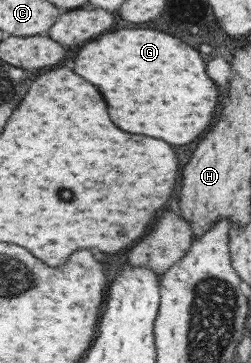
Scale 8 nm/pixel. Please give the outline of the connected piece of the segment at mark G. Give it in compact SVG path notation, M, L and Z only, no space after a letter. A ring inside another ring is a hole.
M110 30L104 36L84 43L78 54L72 58L74 72L94 84L102 96L106 98L108 112L112 122L130 132L130 134L144 134L152 138L162 138L168 144L188 144L192 140L198 140L212 124L212 118L216 118L216 106L218 106L218 90L214 82L206 76L204 60L200 54L190 48L188 44L180 42L178 38L158 32L158 30Z

